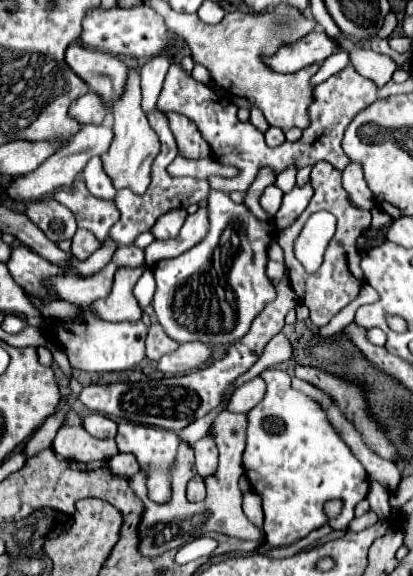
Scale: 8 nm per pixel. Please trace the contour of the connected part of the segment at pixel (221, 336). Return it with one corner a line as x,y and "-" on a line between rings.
211,189
209,191
209,233
207,237
189,249
187,253
175,259
163,259
153,267
153,275
157,281
157,291
153,297
153,309
157,321
165,329
165,333
179,341
201,341
207,345
229,345
247,333
251,321
263,311
263,307
275,299
273,283
265,275
267,265
267,245
271,241
271,223
253,217
253,213
245,205
237,205
231,201
229,193

